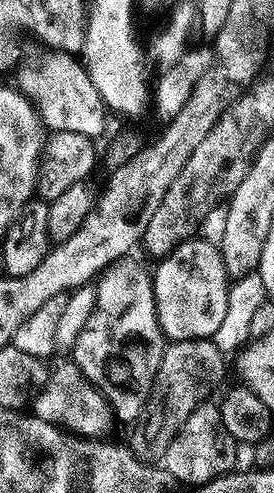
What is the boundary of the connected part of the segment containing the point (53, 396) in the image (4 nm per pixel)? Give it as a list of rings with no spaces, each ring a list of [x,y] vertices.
[[[74,362],[60,364],[48,373],[48,379],[35,393],[31,401],[31,411],[38,419],[54,424],[73,436],[83,436],[85,440],[98,440],[109,435],[114,413],[107,397],[81,374],[80,368]]]

